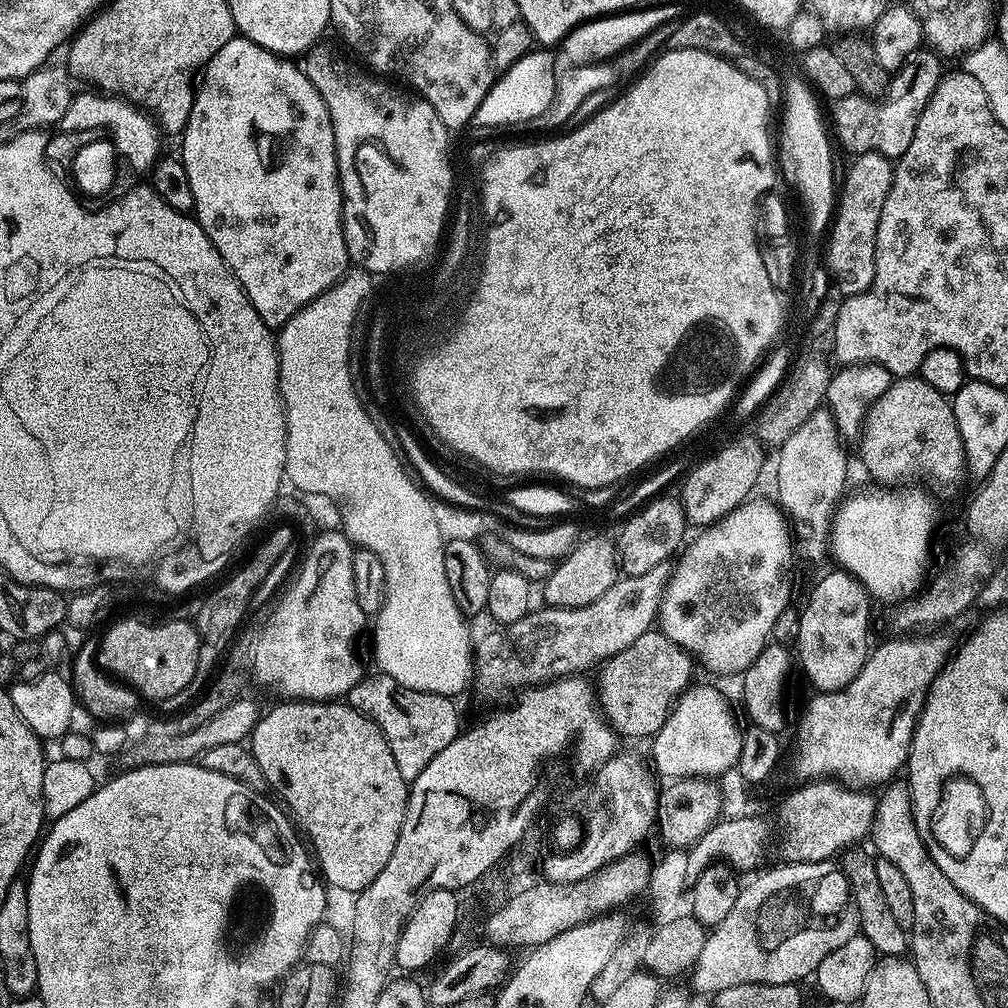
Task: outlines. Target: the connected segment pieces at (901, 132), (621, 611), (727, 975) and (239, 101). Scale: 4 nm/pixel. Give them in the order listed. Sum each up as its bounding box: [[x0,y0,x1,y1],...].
[[831,50,942,158],[474,563,669,700],[690,860,860,994],[178,36,350,330]]

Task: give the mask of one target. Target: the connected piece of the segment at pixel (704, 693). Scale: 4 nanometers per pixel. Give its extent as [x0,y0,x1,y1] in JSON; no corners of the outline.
[651,687,742,778]

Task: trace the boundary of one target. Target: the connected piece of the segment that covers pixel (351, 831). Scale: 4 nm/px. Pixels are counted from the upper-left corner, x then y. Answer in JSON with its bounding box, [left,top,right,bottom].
[250,700,410,894]

